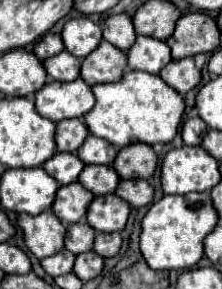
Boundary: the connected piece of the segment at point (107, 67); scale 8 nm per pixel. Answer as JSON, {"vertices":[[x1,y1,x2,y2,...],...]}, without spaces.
{"vertices":[[102,40,102,44,82,60,80,76,88,86,100,82,116,82,118,78,122,78,126,66,126,54,114,48,110,42]]}

